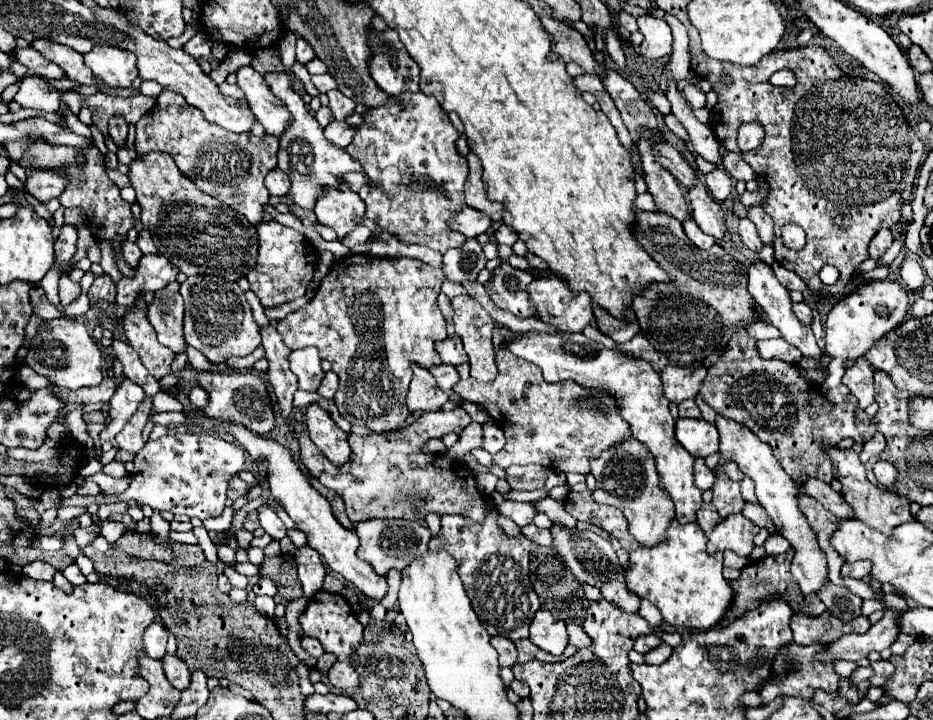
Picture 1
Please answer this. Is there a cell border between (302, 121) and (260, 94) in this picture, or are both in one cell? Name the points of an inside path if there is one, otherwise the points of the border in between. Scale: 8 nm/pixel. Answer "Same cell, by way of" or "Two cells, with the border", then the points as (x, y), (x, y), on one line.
Two cells, with the border (263, 74), (264, 81), (270, 88), (271, 94), (274, 94), (275, 98), (278, 98), (279, 102), (282, 102), (291, 113), (290, 124), (279, 138)

